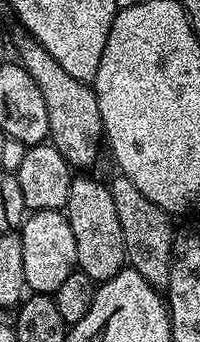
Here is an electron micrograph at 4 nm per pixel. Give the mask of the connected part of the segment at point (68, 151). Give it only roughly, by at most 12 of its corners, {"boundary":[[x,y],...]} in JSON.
{"boundary":[[21,35],[16,60],[47,103],[48,140],[70,166],[103,145],[97,94]]}

